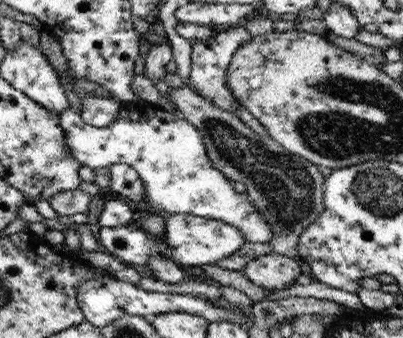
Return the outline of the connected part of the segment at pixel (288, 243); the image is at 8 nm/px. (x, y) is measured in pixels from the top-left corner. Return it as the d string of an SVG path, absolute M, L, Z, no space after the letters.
M186 86L169 89L180 114L203 135L212 165L231 182L243 181L247 185L247 199L257 213L272 225L274 238L268 241L270 253L298 259L301 232L324 213L324 180L320 166L281 146L270 137L261 137L231 113L219 109Z

